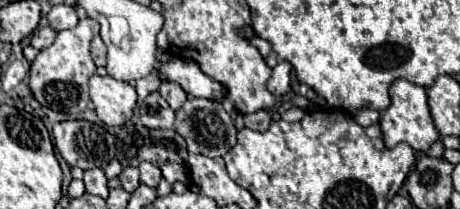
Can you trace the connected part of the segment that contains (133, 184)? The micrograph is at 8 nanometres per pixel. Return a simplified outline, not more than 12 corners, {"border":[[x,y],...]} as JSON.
{"border":[[125,168],[119,174],[121,186],[133,192],[139,182],[137,168]]}

